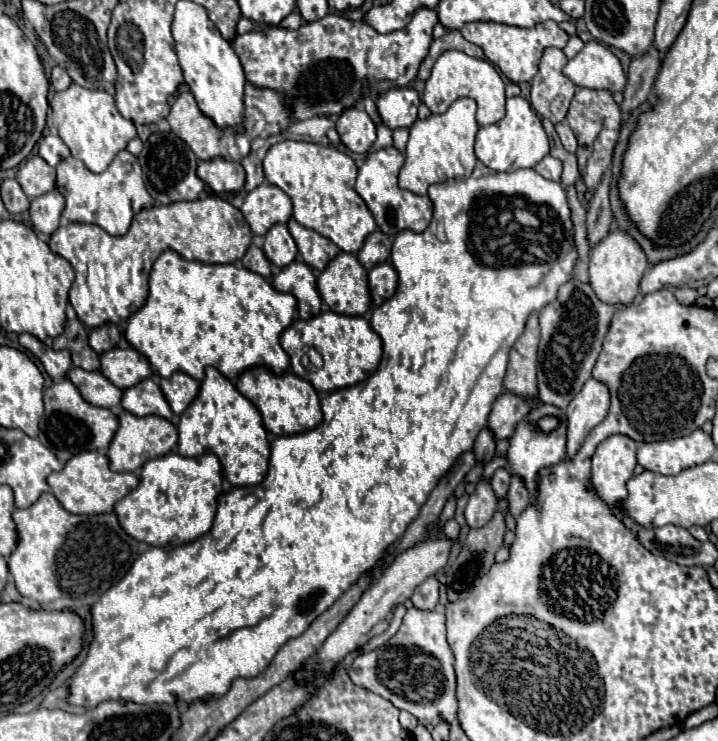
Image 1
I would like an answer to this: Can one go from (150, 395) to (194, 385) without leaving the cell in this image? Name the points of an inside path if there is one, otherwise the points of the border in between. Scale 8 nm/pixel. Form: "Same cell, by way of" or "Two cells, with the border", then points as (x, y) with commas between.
Two cells, with the border (158, 378), (158, 383), (160, 385), (161, 391), (164, 393), (165, 399), (168, 401), (169, 407), (172, 409), (172, 412), (174, 412), (176, 418)

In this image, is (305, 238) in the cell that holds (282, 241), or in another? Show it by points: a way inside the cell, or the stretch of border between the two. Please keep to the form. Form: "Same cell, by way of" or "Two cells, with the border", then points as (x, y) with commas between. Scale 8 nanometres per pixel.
Two cells, with the border (287, 224), (288, 230), (290, 231), (292, 238), (294, 238), (294, 240), (296, 241), (296, 246), (298, 247), (298, 258)

